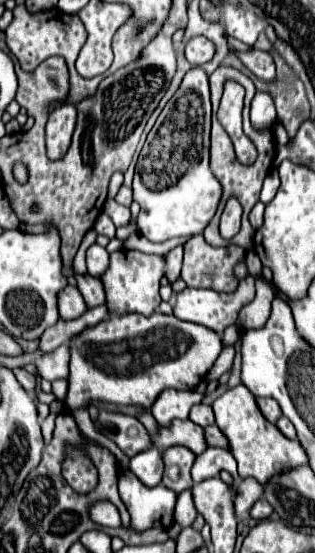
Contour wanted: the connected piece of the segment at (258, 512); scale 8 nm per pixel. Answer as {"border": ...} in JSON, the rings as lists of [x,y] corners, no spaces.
{"border":[[[262,497],[262,499],[260,499],[260,501],[256,501],[256,505],[252,507],[252,511],[250,511],[250,517],[254,517],[254,519],[262,521],[262,519],[268,519],[272,513],[274,513],[272,505],[270,505],[268,501],[264,501],[264,497]]]}

